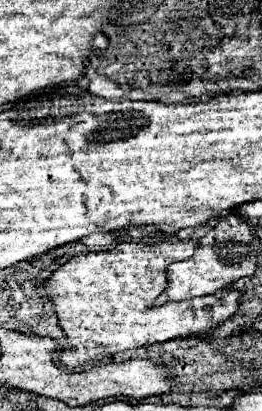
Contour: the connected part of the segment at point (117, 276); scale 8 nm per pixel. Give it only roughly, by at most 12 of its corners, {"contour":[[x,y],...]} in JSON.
{"contour":[[196,241],[78,253],[44,281],[70,369],[208,331],[240,291],[150,305]]}

